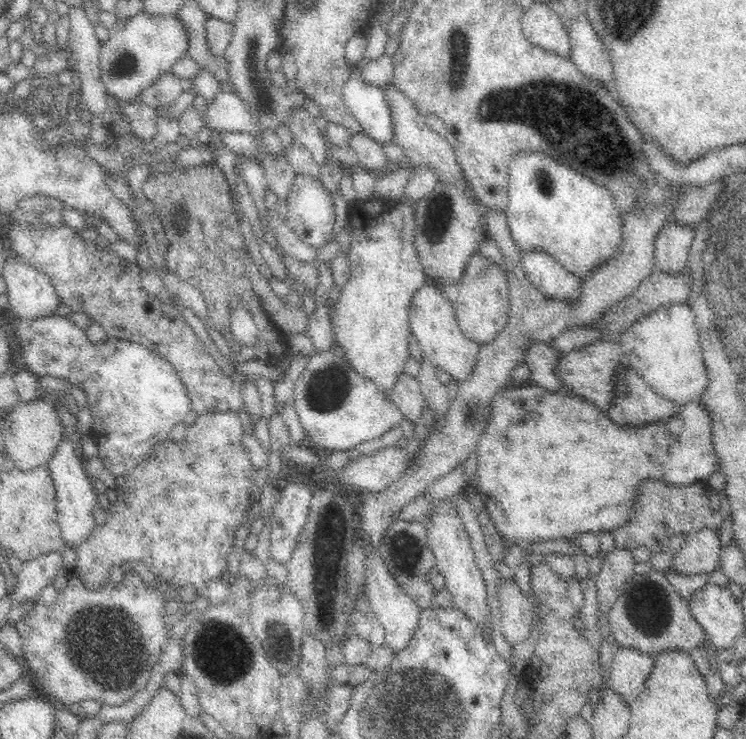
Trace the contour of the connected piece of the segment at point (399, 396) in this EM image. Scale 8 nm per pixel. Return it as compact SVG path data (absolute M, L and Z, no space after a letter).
M403 373L397 378L394 388L392 403L400 412L412 422L420 421L420 415L426 407L425 397L423 396L418 379L412 375Z

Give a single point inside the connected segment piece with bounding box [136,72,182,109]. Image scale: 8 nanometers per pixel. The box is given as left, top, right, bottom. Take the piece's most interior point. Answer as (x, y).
(164, 92)

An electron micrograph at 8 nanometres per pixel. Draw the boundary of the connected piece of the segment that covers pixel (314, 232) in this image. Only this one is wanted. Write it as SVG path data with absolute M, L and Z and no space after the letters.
M306 174L295 175L285 203L285 221L302 242L319 250L333 240L332 234L334 234L335 226L333 195L324 187L319 177Z

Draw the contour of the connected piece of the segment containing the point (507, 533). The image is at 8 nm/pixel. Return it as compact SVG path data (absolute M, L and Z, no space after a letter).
M508 385L491 405L490 418L476 454L476 492L496 532L507 545L523 546L560 538L573 541L580 534L612 531L628 522L633 498L646 479L656 478L672 485L705 483L721 466L714 452L712 417L702 403L678 410L678 416L644 428L618 428L607 414L580 396L550 393L542 388Z

